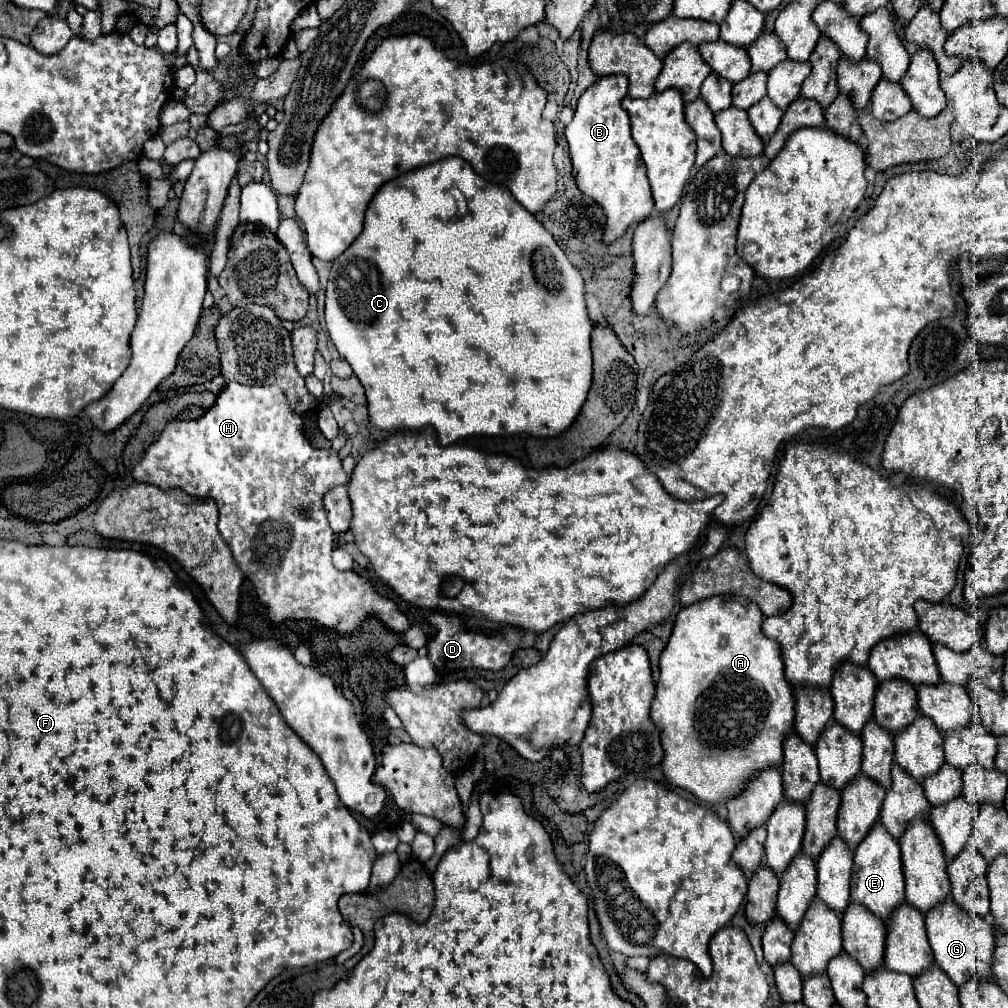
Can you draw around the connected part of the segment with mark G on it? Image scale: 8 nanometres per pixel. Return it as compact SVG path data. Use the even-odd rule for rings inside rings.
M946 898L938 908L926 912L926 932L934 952L936 964L950 976L956 986L966 984L974 974L990 976L992 954L994 954L994 930L986 920L972 920L972 916L962 910L952 898Z

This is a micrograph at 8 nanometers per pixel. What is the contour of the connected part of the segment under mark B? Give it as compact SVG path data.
M624 74L600 76L578 100L574 120L566 126L574 176L582 192L594 198L606 218L606 244L618 240L626 228L636 226L640 220L654 212L654 200L646 178L646 166L640 150L630 134L630 118L622 108L622 98L628 94L628 78Z

